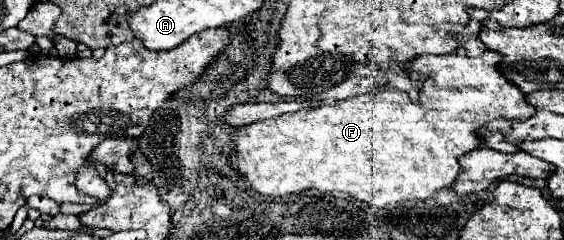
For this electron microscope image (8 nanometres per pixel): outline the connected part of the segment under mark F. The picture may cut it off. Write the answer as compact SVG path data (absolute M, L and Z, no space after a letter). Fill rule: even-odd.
M486 51L482 57L470 59L470 57L462 57L462 55L420 55L416 57L416 61L410 61L406 65L410 77L416 79L424 79L424 89L420 93L420 101L410 101L410 97L402 91L394 91L394 89L380 89L378 93L366 93L360 97L352 97L352 99L344 99L344 101L336 101L334 105L320 105L316 109L304 109L304 111L296 111L292 115L284 115L284 117L276 117L276 119L266 119L266 121L258 121L252 123L248 127L240 127L238 133L234 135L234 143L236 143L236 159L232 161L232 165L246 177L248 185L262 193L262 195L272 195L272 197L284 197L290 193L298 193L304 189L318 189L318 191L340 191L340 193L348 193L350 197L364 201L368 205L374 207L386 207L388 203L400 203L400 201L424 201L428 197L432 197L434 193L438 193L440 189L450 187L456 181L456 175L460 173L460 163L458 159L466 153L470 153L472 149L478 149L482 145L482 137L478 133L478 129L482 127L480 123L488 123L494 119L508 119L508 121L526 121L528 117L532 117L532 113L536 111L528 101L526 95L510 81L504 77L504 73L500 71L500 63L502 57L496 51Z

